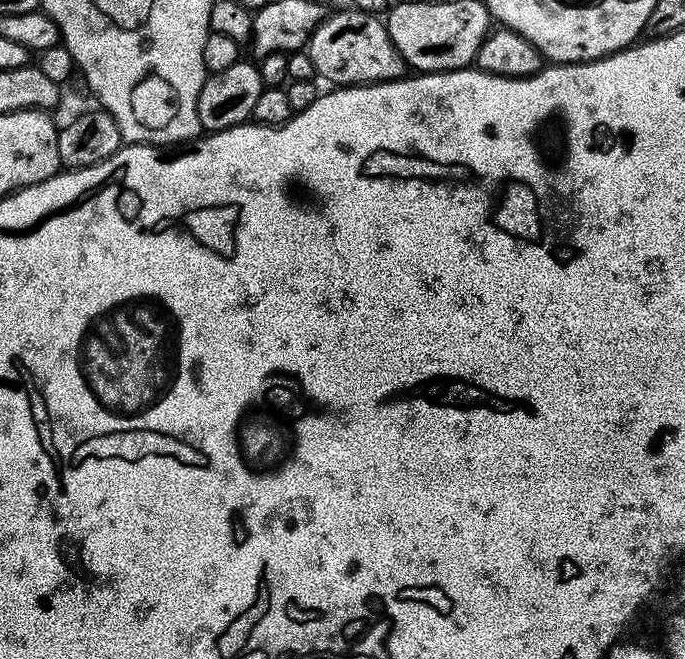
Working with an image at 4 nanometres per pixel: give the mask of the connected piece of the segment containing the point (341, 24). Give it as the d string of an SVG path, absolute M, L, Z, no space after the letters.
M355 6L349 8L349 12L336 12L333 16L331 13L308 40L306 51L314 62L316 76L329 80L332 86L381 84L401 79L406 65L390 38L387 23L379 15L361 12Z

